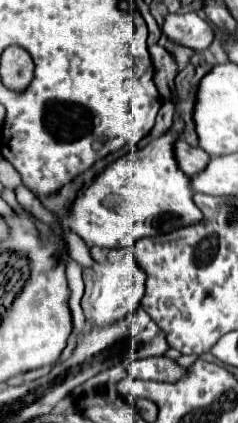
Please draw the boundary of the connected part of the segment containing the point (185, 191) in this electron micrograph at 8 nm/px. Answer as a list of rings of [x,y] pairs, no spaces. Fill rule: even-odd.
[[[180,115],[174,117],[174,125],[168,129],[168,133],[160,135],[158,139],[152,139],[144,149],[138,151],[130,151],[128,155],[116,159],[114,163],[110,163],[104,173],[100,173],[84,191],[82,195],[74,201],[74,205],[70,207],[68,217],[60,219],[66,227],[70,227],[72,231],[76,231],[90,247],[98,245],[98,247],[124,247],[126,251],[132,251],[134,243],[142,237],[154,237],[154,235],[162,235],[162,233],[170,233],[174,229],[182,229],[188,225],[196,225],[200,223],[200,219],[204,217],[202,211],[196,207],[194,203],[194,189],[190,187],[190,177],[184,175],[184,171],[180,171],[176,155],[174,155],[174,143],[180,139],[182,133],[182,119]]]

